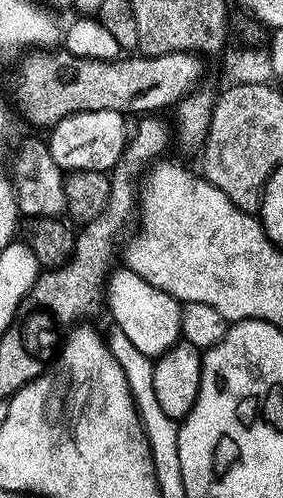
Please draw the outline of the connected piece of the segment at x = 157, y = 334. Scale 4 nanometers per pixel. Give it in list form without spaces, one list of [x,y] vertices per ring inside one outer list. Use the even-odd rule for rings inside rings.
[[[126,267],[116,268],[105,284],[105,307],[114,323],[127,334],[129,340],[147,357],[159,358],[176,344],[182,336],[180,317],[182,306],[179,300],[149,284],[137,273]]]

